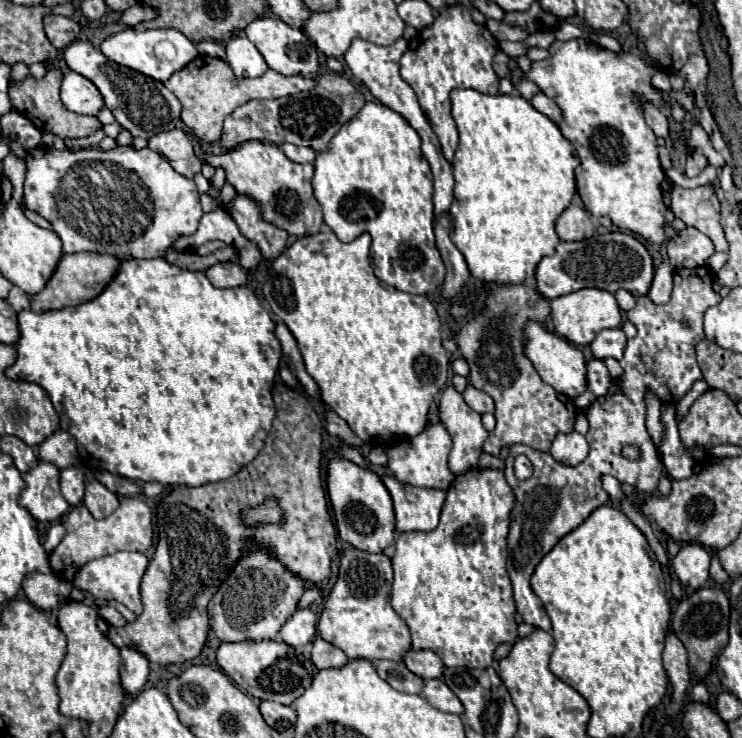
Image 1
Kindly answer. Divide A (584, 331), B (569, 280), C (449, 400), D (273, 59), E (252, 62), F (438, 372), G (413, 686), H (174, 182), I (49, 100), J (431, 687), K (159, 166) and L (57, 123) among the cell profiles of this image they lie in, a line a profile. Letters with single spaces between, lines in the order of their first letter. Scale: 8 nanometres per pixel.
A
B
C
D
E
F
G
H K
I L
J

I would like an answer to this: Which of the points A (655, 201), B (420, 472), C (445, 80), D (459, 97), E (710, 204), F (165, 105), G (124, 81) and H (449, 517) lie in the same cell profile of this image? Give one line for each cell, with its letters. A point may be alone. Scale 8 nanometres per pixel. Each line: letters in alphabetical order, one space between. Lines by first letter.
A
B
C
D
E
F G
H

